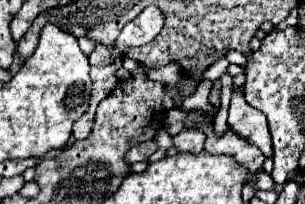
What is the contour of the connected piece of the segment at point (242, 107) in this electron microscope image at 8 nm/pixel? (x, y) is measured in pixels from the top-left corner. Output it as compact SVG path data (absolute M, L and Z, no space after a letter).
M233 87L233 91L231 91L229 125L233 125L231 129L235 133L243 135L247 141L257 145L265 157L271 157L273 149L271 149L271 135L269 135L269 127L267 127L267 117L259 109L251 107L245 101L241 87Z

